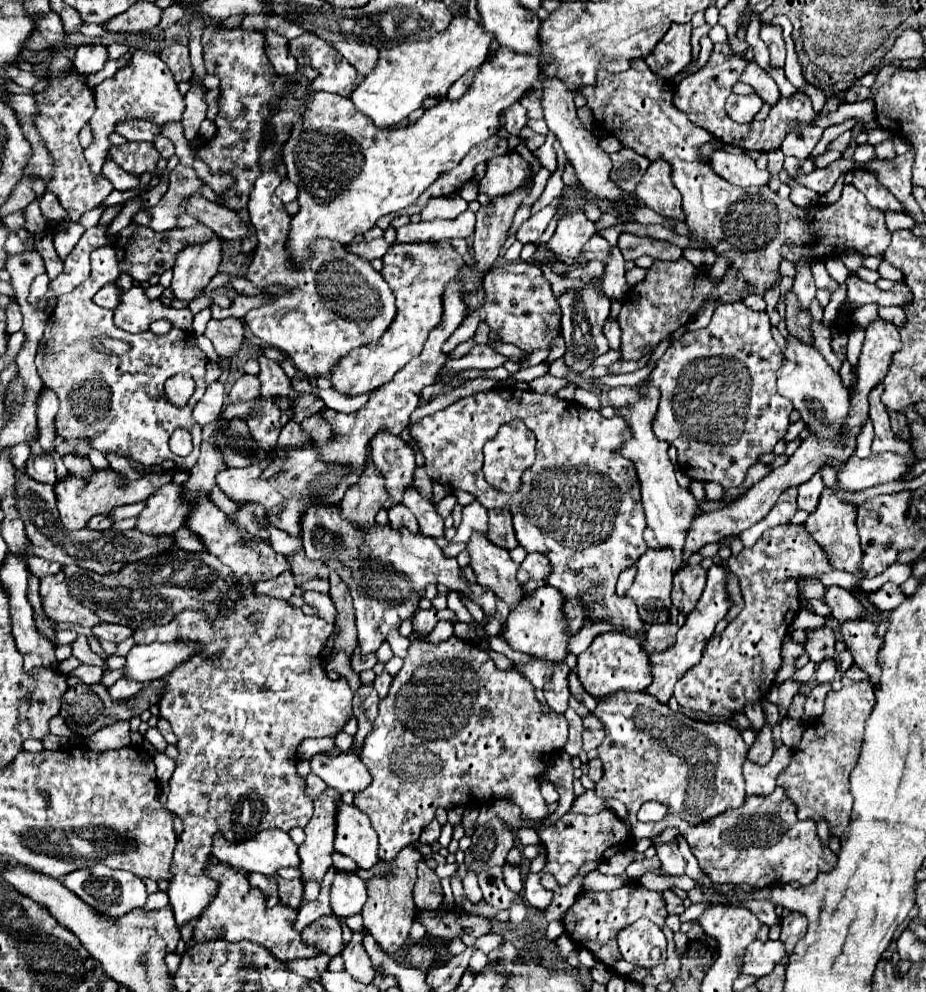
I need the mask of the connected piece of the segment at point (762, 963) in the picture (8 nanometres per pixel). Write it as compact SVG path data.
M781 940L753 942L745 952L743 974L767 976L785 956L787 956L787 950Z

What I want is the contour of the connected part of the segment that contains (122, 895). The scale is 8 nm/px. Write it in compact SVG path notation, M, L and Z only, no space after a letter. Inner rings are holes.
M95 864L95 866L91 866L89 872L91 874L87 876L87 870L75 870L63 878L63 884L83 900L91 898L91 906L95 910L99 910L101 914L107 914L111 918L119 918L119 914L125 914L131 908L145 906L147 888L145 888L143 880L137 878L135 874L129 874L125 870L113 870L105 864Z

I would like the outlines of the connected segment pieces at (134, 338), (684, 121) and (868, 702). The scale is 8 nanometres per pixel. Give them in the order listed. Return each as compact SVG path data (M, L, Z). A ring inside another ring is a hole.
M113 246L95 248L91 252L91 276L73 292L61 294L53 314L47 320L35 362L41 380L59 396L61 402L55 418L57 434L71 442L77 454L87 454L87 450L93 446L101 452L113 450L121 456L131 456L145 466L173 460L179 468L191 470L201 452L201 426L193 420L191 410L207 388L207 356L197 346L191 332L185 334L183 330L171 328L169 334L155 336L151 330L129 334L117 328L113 324L113 312L93 304L91 298L105 284L114 283L119 274L121 270L117 266ZM95 336L125 340L131 344L131 350L121 356L97 352L91 344ZM177 372L191 374L197 386L185 408L173 408L163 392L163 382ZM177 428L183 428L193 436L193 452L189 462L169 450L169 438Z
M643 58L631 60L627 72L619 72L619 74L607 72L603 82L599 78L595 86L581 86L581 90L577 90L577 92L581 96L585 96L587 108L591 108L599 128L609 132L611 136L619 138L619 142L623 146L627 146L615 154L609 154L609 158L613 162L611 180L621 190L635 192L637 180L643 178L649 164L658 158L667 160L673 168L673 184L683 194L683 212L685 212L685 224L689 228L689 240L707 244L707 248L711 248L717 256L723 256L729 262L725 276L719 280L711 280L709 274L699 272L699 268L695 268L687 258L679 258L673 262L657 260L649 268L649 274L645 276L645 280L631 288L631 292L623 300L621 314L617 316L617 322L621 326L621 348L619 348L621 362L639 360L647 352L655 350L661 340L665 340L677 328L685 326L691 320L691 316L695 316L707 304L717 304L717 306L721 306L721 302L733 304L733 302L737 302L737 298L745 298L747 294L765 296L765 292L775 288L777 280L781 278L779 266L783 260L799 264L801 260L817 260L817 258L833 256L839 250L841 250L841 254L847 250L855 250L863 256L883 256L885 254L885 250L891 242L891 232L885 224L885 214L881 210L869 206L867 198L853 184L845 184L841 198L833 204L815 204L809 208L801 208L801 206L795 206L791 200L781 200L777 196L777 192L771 190L769 186L755 186L755 188L741 190L739 186L733 186L725 178L715 174L711 162L701 158L701 152L699 152L699 148L703 144L707 144L709 140L713 140L713 136L707 130L697 128L693 122L689 122L685 112L679 112L673 106L673 102L671 102L673 100L673 86L667 80L653 74Z
M865 680L857 682L849 688L843 688L839 692L829 692L827 700L825 700L825 712L815 722L805 726L801 742L793 748L789 766L777 776L777 786L781 786L787 794L787 798L797 806L797 818L801 818L801 820L811 818L813 822L825 820L829 824L829 832L837 838L841 838L841 834L847 828L849 818L851 818L849 774L857 766L859 750L863 744L863 726L873 708L873 702L875 702L873 686L869 686L869 682L865 682Z

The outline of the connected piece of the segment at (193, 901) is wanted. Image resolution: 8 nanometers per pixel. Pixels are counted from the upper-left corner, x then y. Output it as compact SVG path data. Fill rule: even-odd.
M249 576L239 578L237 584L241 586L241 598L223 600L213 620L209 620L205 610L191 608L177 614L166 625L137 628L133 635L136 644L192 640L200 642L202 647L198 654L162 677L165 692L159 702L159 716L171 724L179 738L179 758L175 760L177 768L171 776L171 792L167 798L167 808L185 822L185 832L175 846L167 890L179 928L205 910L217 888L217 882L201 874L211 852L213 834L221 832L229 840L241 840L251 838L261 832L261 828L279 828L285 832L295 826L303 828L313 816L313 802L305 796L305 780L299 778L293 768L297 762L297 746L305 738L337 736L353 716L353 692L347 680L339 678L333 682L321 668L321 648L333 632L333 626L323 618L305 616L301 608L291 606L287 600L265 594L257 596ZM265 762L269 766L273 762L275 768L265 768ZM279 762L285 762L285 768L279 768Z

